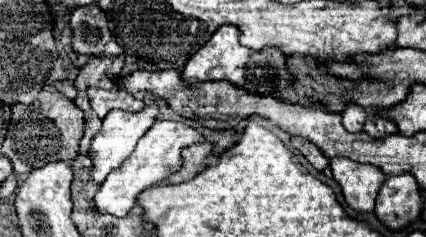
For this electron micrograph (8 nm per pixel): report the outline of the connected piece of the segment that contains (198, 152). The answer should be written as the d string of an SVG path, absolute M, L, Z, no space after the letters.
M195 142L191 146L187 146L183 150L183 166L179 172L175 172L173 176L167 178L169 184L179 184L185 182L189 178L193 178L195 174L199 174L205 166L207 166L207 158L213 152L213 144L211 142Z

